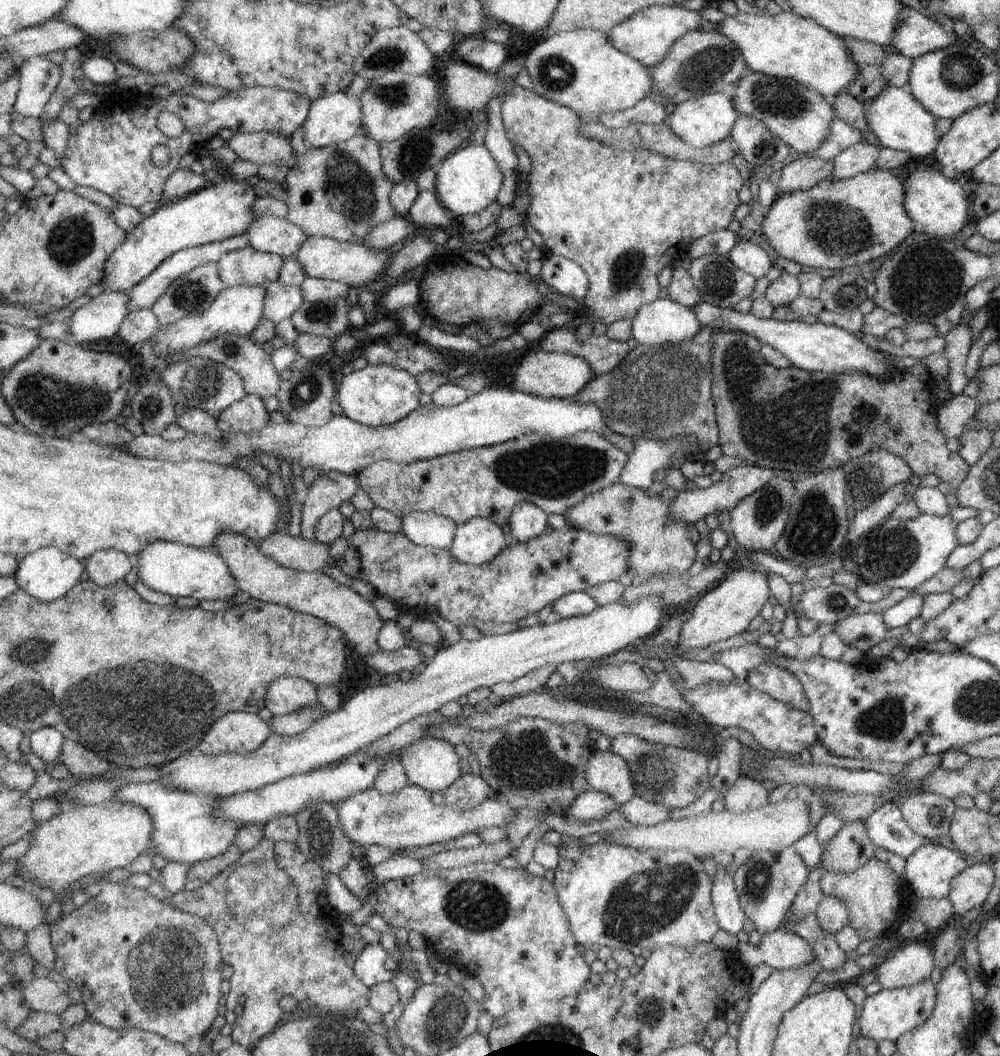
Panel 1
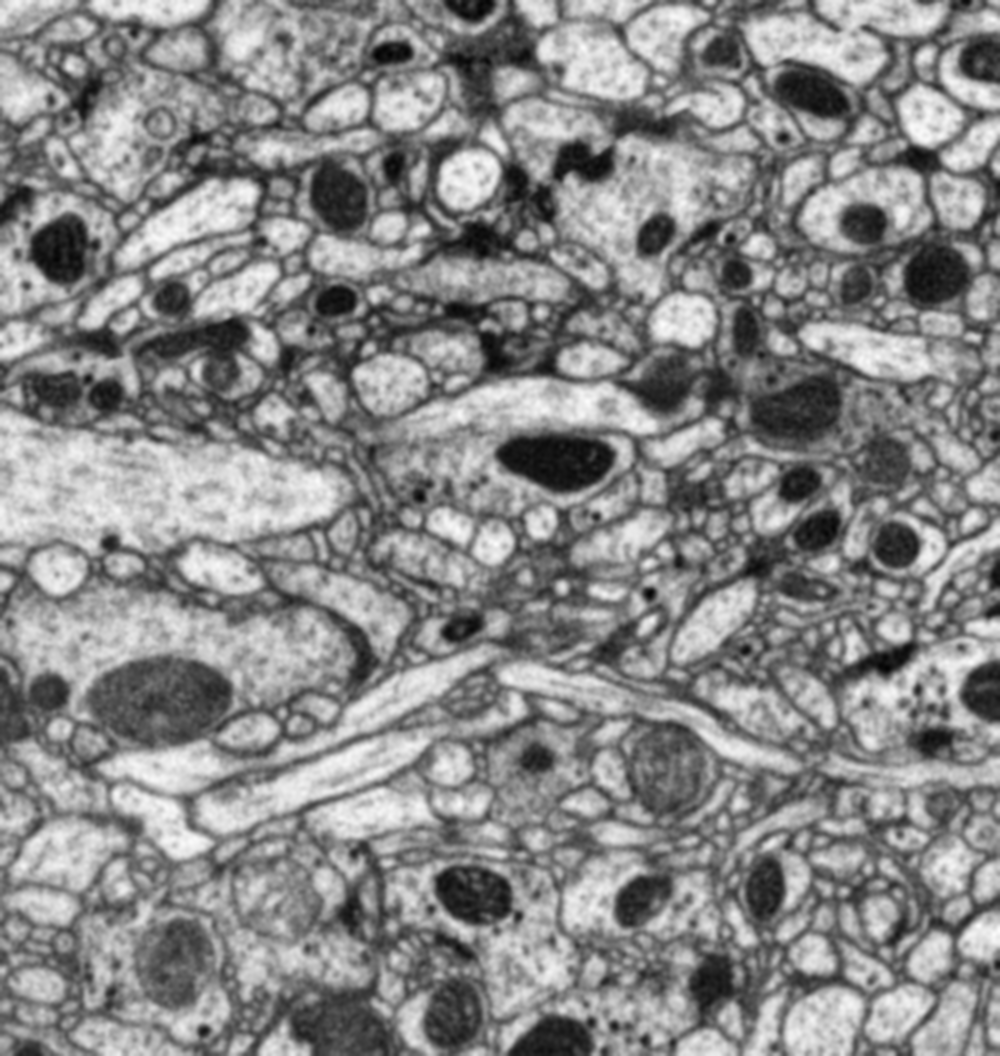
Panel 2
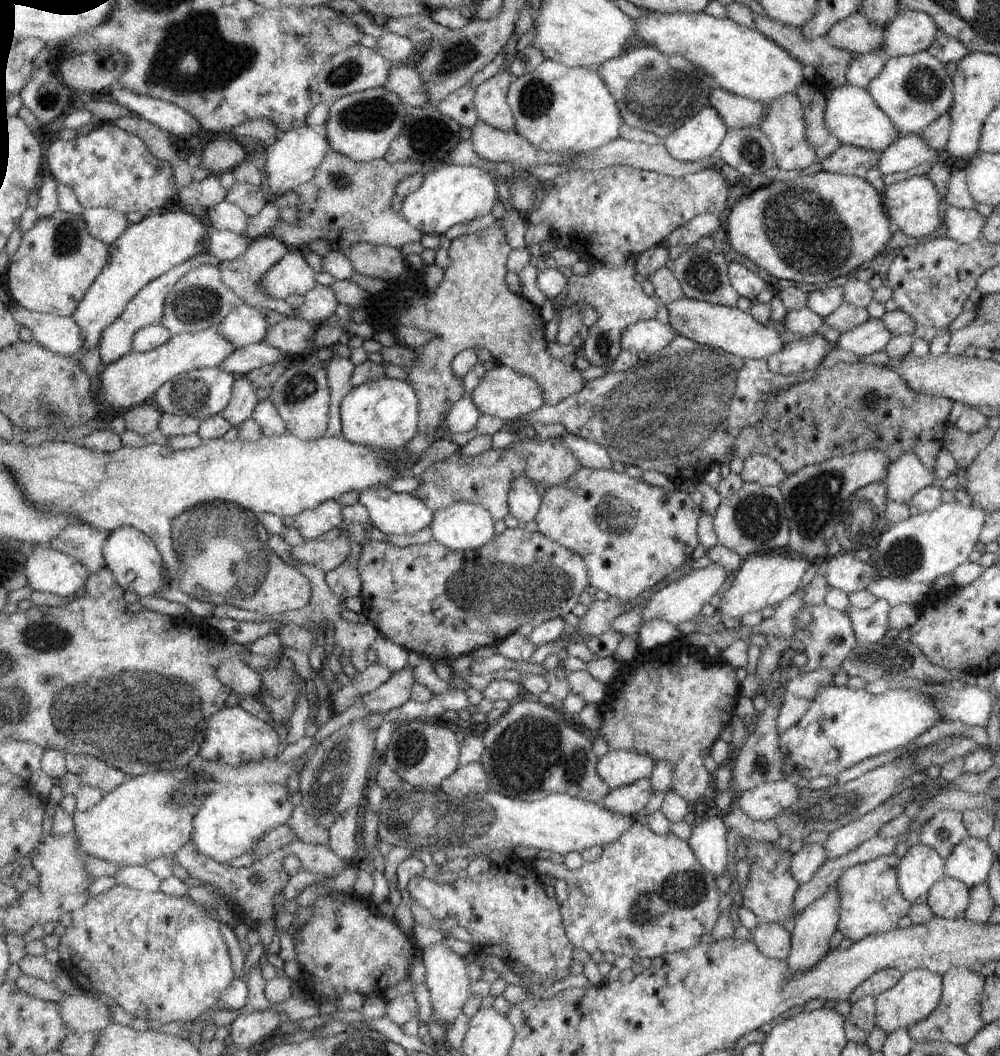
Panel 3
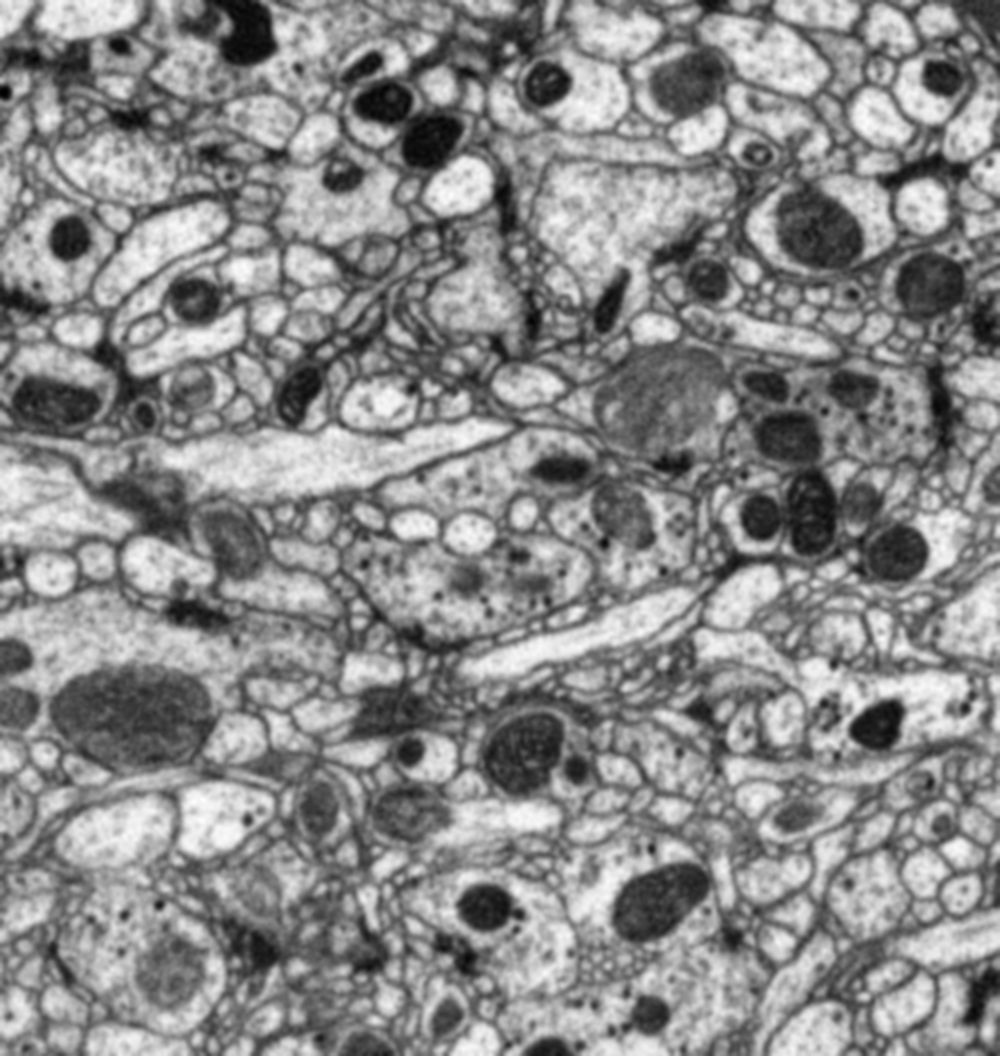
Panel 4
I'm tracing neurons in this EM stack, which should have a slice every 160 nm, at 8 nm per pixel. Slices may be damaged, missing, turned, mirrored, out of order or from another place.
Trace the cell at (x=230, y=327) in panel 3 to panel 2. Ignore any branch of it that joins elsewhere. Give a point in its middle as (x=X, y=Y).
(x=292, y=287)

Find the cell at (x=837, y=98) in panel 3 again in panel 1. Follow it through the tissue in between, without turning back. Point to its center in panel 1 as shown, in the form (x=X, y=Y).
(x=901, y=124)

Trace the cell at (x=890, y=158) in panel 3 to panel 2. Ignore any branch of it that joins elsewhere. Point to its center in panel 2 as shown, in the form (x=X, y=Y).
(x=844, y=161)

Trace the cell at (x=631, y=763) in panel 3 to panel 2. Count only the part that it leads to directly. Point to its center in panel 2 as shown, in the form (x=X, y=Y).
(x=611, y=770)

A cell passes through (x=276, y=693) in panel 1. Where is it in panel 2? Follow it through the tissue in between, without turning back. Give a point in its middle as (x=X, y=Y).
(x=324, y=708)

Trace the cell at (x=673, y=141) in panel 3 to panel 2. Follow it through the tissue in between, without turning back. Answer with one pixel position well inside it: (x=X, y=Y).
(x=719, y=105)

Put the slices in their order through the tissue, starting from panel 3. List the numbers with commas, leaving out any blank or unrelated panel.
3, 4, 1, 2

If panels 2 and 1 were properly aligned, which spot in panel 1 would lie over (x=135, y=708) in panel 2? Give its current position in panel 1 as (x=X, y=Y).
(x=125, y=712)

